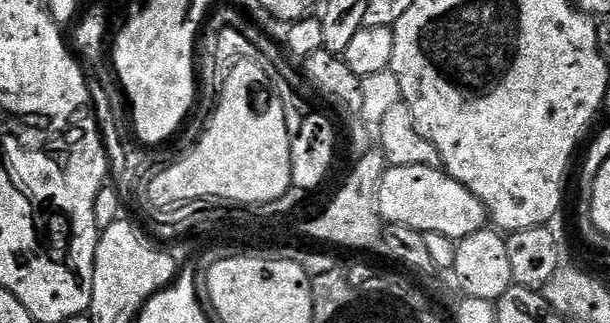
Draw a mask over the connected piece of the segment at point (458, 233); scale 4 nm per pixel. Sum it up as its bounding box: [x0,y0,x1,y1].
[378,165,488,241]

